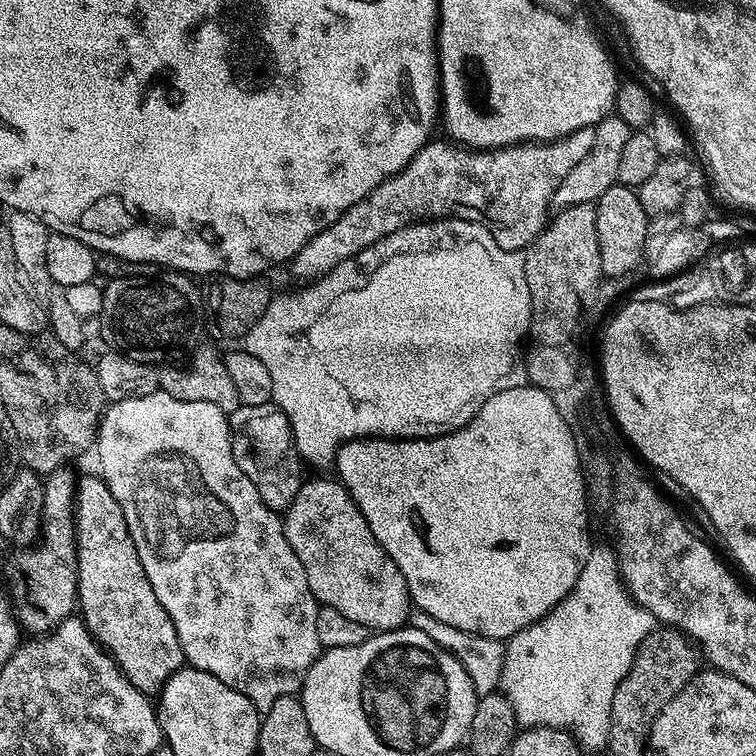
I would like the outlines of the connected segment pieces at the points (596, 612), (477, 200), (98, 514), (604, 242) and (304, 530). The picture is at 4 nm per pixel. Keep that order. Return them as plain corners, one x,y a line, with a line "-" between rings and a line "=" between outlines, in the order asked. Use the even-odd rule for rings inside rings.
593,547
582,570
576,575
572,592
551,608
541,620
508,637
502,662
499,691
514,710
517,725
524,728
562,728
570,730
585,750
607,749
610,734
610,706
618,682
630,670
638,646
657,627
650,610
628,595
620,578
620,563
611,547
=
595,127
574,130
569,136
562,136
547,142
525,142
511,144
505,148
490,148
487,150
473,150
465,148
455,142
445,142
443,139
433,139
425,144
424,149
404,167
401,172
386,178
366,198
350,206
337,220
330,222
321,232
316,232
302,250
290,261
292,272
300,282
315,282
322,276
327,276
342,261
349,260
366,246
389,236
407,224
427,222
437,218
451,218
454,220
469,220
475,224
486,226
492,237
503,246
507,252
518,252
527,249
536,235
544,228
550,219
550,209
554,190
562,186
562,178
590,154
594,146
=
81,475
76,482
76,598
78,616
96,643
109,653
122,674
145,694
159,693
178,669
185,667
170,614
158,602
138,558
118,498
99,475
=
615,183
596,200
596,221
598,222
598,254
602,254
602,270
605,277
627,277
627,272
632,272
636,267
641,267
645,259
645,251
650,243
648,234
649,212
644,209
640,201
639,191
629,188
628,185
=
305,479
294,502
290,503
282,516
286,538
294,554
298,554
302,570
306,570
306,582
321,605
346,614
346,618
351,618
353,622
362,622
362,626
366,626
373,633
391,632
394,628
405,627
409,611
413,607
406,578
402,578
402,570
398,570
390,554
386,554
378,538
374,538
362,510
358,510
347,488
339,479
331,479

